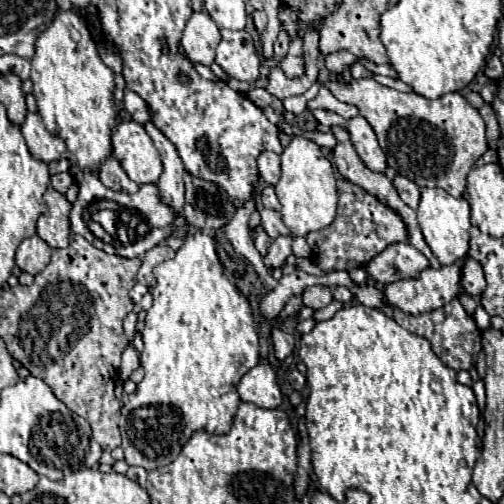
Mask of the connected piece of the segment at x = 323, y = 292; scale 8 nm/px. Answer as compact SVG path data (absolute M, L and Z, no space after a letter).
M311 286L303 292L303 304L313 310L325 308L331 300L333 300L333 294L327 286Z

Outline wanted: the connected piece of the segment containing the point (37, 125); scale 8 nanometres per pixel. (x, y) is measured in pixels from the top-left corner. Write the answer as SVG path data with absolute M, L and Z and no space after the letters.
M37 112L27 114L27 120L23 122L21 132L23 132L23 138L25 138L27 148L33 154L33 158L37 158L45 164L69 158L65 142L59 136L53 136L51 132L47 132L47 128L43 126L43 120Z

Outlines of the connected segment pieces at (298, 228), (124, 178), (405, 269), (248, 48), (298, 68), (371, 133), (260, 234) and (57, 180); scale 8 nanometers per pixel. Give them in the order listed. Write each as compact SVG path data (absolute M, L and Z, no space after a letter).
M293 136L289 146L281 154L281 180L275 186L279 202L283 206L281 214L285 224L291 228L293 236L305 236L307 232L321 230L329 226L337 210L337 186L335 186L335 168L323 156L321 148L303 136Z
M113 156L105 160L105 164L103 164L101 172L99 172L99 178L101 178L101 182L103 182L107 188L111 188L111 190L115 190L115 192L135 194L135 192L139 190L139 184L135 184L135 182L125 174L125 170L121 168L121 164L119 164Z
M409 242L387 246L365 266L369 276L381 284L391 284L401 278L419 278L425 268L429 268L429 260Z
M221 30L221 36L215 62L229 78L253 84L259 78L261 58L255 52L251 34L245 30Z
M287 54L287 56L281 60L281 70L283 70L285 76L289 76L289 78L299 78L299 76L305 74L305 62L303 62L301 56L289 56L289 54Z
M355 116L347 124L347 132L349 132L351 142L353 142L359 158L363 160L363 164L373 172L385 172L385 168L387 168L385 154L377 142L375 130L369 126L369 122L363 116Z
M261 225L255 229L255 232L256 238L254 240L254 245L261 256L264 257L267 254L269 246L273 243L274 240L267 235Z
M61 172L61 174L57 174L57 176L51 178L51 186L55 190L59 190L61 194L65 194L71 184L73 184L73 174L69 174L69 172Z

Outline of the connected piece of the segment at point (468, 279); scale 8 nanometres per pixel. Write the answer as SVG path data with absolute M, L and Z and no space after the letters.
M467 258L467 262L461 268L461 286L467 294L471 296L479 296L485 290L485 276L483 276L483 268L477 260Z

